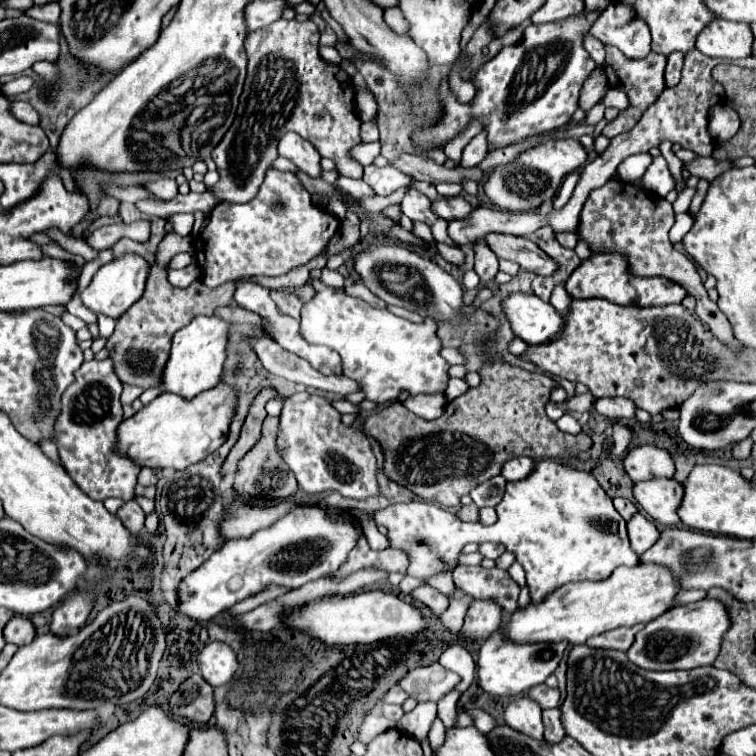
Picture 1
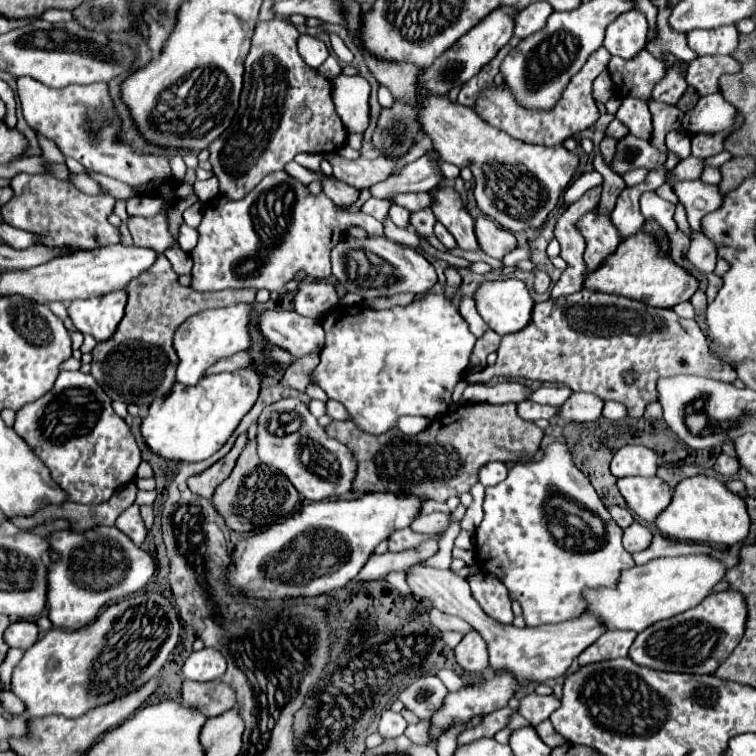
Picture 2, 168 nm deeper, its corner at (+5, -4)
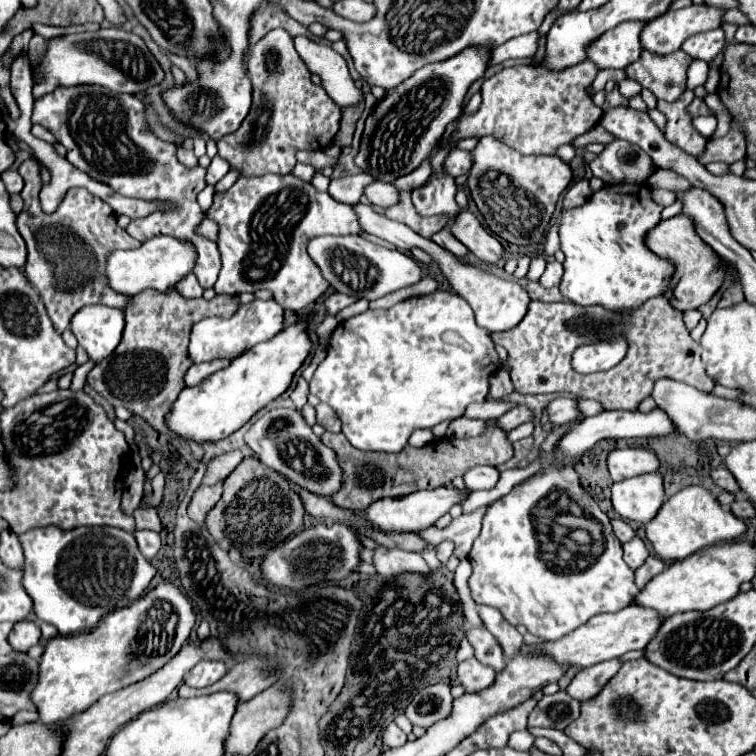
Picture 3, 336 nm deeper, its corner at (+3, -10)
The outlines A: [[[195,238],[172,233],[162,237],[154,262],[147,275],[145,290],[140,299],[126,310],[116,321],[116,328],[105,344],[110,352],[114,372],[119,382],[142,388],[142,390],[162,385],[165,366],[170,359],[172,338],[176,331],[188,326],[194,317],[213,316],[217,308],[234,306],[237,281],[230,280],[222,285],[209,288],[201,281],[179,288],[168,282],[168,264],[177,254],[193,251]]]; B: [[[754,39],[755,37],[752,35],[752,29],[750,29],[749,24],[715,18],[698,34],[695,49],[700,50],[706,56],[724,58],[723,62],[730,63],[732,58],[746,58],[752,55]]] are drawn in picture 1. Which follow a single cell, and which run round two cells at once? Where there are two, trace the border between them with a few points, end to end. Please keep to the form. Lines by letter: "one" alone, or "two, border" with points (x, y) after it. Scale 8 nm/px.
A: one
B: one

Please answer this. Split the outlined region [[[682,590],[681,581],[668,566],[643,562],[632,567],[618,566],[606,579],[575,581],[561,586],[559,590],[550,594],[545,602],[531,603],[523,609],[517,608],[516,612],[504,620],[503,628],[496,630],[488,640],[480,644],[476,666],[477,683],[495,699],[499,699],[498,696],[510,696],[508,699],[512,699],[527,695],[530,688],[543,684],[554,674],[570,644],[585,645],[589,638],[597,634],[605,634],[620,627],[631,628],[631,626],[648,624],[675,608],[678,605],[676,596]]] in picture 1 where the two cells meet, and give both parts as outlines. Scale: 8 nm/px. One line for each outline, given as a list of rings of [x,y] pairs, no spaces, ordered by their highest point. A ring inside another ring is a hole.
[[[639,562],[632,567],[622,565],[618,566],[612,572],[612,575],[606,579],[570,582],[550,594],[543,603],[531,603],[523,609],[522,607],[517,608],[516,612],[507,616],[504,620],[503,628],[512,642],[535,643],[567,640],[573,645],[585,645],[589,638],[597,634],[605,634],[620,627],[631,628],[631,626],[645,625],[656,620],[656,618],[661,617],[662,614],[678,605],[676,596],[682,590],[681,581],[678,577],[675,577],[668,566],[643,562]]]
[[[504,628],[496,630],[488,640],[480,644],[478,649],[477,683],[495,699],[499,699],[498,696],[510,696],[508,699],[512,699],[527,695],[530,688],[543,684],[549,676],[554,674],[554,670],[558,668],[570,644],[567,640],[517,643],[509,640]]]

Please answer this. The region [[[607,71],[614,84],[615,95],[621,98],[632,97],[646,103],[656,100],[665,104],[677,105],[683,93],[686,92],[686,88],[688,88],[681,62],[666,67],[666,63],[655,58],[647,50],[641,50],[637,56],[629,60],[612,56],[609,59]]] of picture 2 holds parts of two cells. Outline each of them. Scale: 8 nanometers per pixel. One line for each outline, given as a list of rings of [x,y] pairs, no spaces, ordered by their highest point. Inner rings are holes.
[[[641,50],[629,60],[612,56],[607,71],[614,84],[615,95],[649,103],[652,101],[653,89],[664,78],[666,63],[647,50]]]
[[[673,63],[672,66],[666,67],[664,78],[653,89],[652,100],[677,105],[686,88],[688,84],[682,71],[682,63]]]

